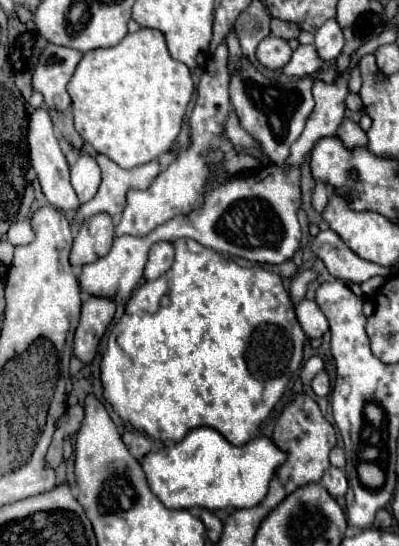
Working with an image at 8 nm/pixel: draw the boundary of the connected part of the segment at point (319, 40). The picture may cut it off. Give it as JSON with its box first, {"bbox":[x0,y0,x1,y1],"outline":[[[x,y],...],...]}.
{"bbox":[316,19,344,61],"outline":[[[328,19],[316,33],[316,49],[320,53],[320,57],[324,61],[332,61],[340,55],[342,47],[344,47],[344,35],[340,31],[340,25],[336,23],[336,19]]]}

